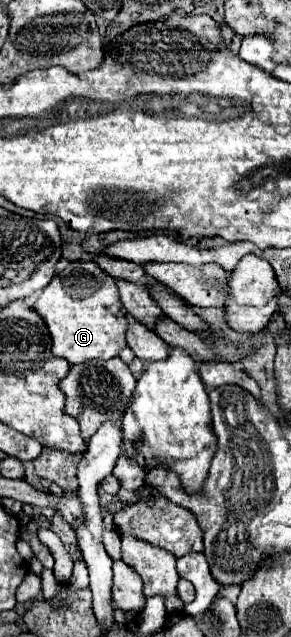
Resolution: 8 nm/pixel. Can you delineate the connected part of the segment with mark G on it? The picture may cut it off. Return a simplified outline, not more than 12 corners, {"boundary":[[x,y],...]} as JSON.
{"boundary":[[68,262],[32,310],[70,364],[126,344],[116,282]]}

